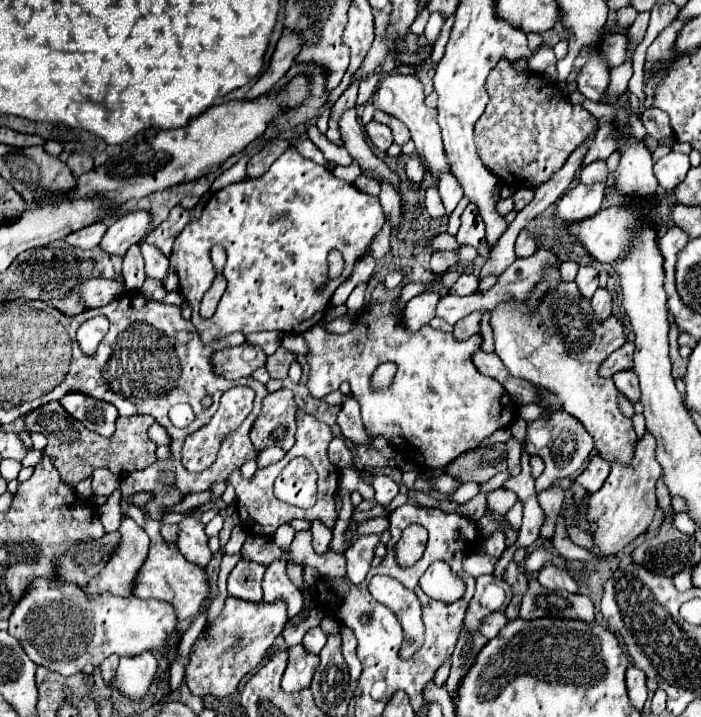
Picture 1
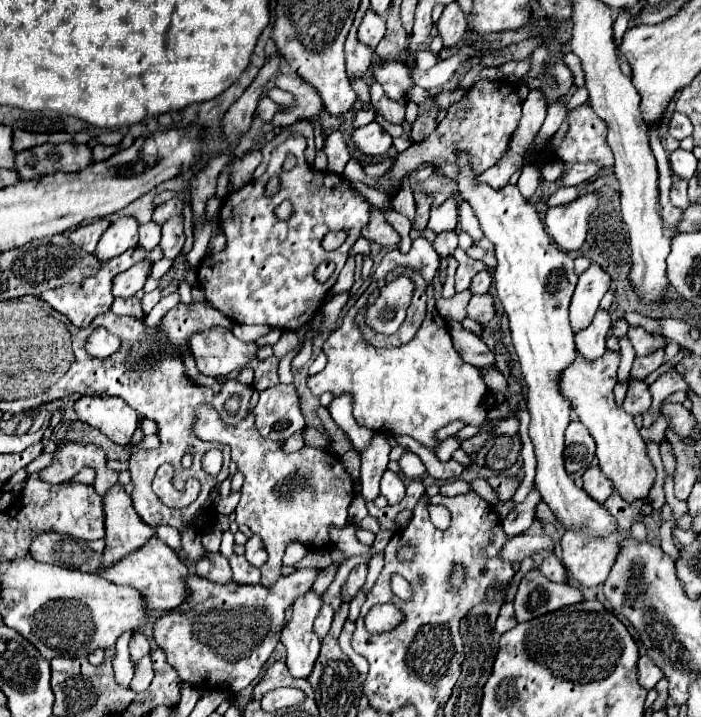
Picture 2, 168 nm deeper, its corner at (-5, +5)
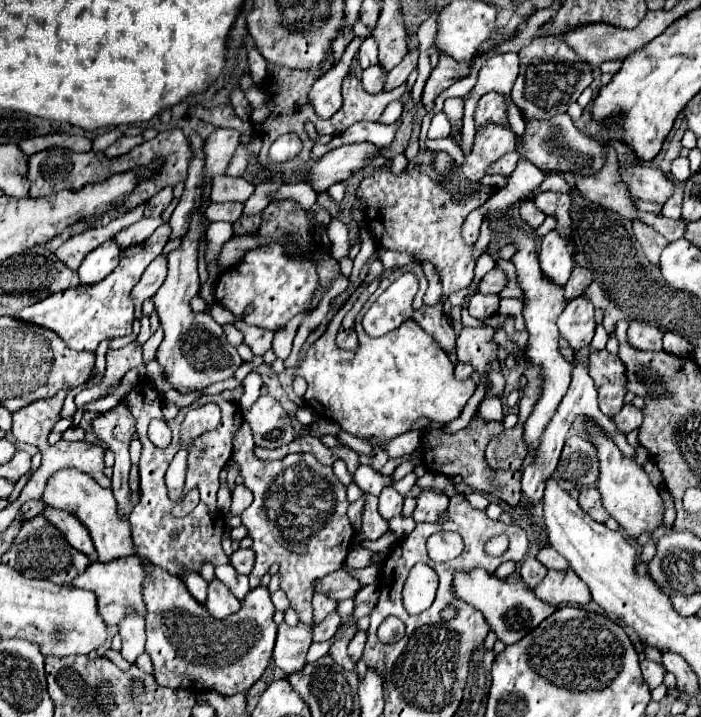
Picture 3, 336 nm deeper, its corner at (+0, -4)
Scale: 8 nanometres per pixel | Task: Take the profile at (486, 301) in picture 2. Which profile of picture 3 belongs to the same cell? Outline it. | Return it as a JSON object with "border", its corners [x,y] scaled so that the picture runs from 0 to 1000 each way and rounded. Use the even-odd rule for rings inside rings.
{"border":[[[676,410],[673,418],[668,421],[668,435],[676,444],[696,444],[702,438],[710,435],[710,424],[713,424],[713,413],[710,410]]]}

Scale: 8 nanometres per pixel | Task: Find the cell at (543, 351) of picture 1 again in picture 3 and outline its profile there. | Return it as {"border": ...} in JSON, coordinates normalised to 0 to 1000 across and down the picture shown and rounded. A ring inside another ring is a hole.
{"border":[[[842,597],[842,605],[853,625],[853,639],[856,639],[853,683],[859,689],[859,700],[867,717],[890,736],[890,742],[899,750],[910,750],[919,742],[933,742],[936,736],[942,736],[947,731],[947,703],[939,683],[930,678],[924,661],[904,642],[896,642],[882,628],[882,622],[873,614],[862,611],[853,600]]]}

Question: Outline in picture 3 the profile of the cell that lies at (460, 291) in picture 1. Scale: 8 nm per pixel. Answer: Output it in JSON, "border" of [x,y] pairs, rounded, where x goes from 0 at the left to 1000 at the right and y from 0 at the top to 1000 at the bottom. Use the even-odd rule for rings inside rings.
{"border":[[[705,374],[705,377],[699,377],[699,379],[688,388],[688,393],[685,393],[685,407],[693,407],[693,410],[710,410],[710,407],[719,404],[722,396],[725,396],[722,379]]]}

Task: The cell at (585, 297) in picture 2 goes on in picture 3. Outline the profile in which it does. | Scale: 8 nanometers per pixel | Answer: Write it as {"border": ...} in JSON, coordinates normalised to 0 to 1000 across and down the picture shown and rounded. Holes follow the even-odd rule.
{"border":[[[833,413],[810,421],[805,435],[796,441],[796,460],[819,488],[836,488],[850,463],[847,427]]]}

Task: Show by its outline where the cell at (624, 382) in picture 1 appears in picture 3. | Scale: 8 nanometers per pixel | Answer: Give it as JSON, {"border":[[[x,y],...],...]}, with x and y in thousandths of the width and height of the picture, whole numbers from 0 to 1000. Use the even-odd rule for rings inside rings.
{"border":[[[890,563],[890,569],[873,586],[876,586],[882,603],[896,605],[896,603],[913,597],[913,591],[916,591],[916,572],[902,566],[902,563]]]}

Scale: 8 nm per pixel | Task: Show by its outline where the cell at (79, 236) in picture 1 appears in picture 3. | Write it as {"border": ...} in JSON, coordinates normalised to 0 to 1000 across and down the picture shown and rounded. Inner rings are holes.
{"border":[[[197,287],[191,293],[183,293],[180,298],[168,301],[165,307],[160,307],[154,315],[137,315],[137,318],[126,318],[117,326],[103,329],[100,335],[94,335],[77,354],[83,363],[88,363],[100,377],[108,377],[114,371],[114,365],[123,360],[123,354],[128,354],[134,346],[140,346],[143,340],[148,340],[151,335],[157,335],[168,321],[197,310],[203,304],[203,293],[205,287]]]}

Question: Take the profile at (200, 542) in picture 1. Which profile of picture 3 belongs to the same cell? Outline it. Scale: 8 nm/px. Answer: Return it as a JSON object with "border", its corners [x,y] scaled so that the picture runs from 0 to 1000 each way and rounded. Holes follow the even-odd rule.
{"border":[[[305,809],[297,815],[297,854],[305,862],[322,865],[322,859],[328,859],[331,854],[340,854],[340,848],[342,848],[342,840],[314,809]]]}

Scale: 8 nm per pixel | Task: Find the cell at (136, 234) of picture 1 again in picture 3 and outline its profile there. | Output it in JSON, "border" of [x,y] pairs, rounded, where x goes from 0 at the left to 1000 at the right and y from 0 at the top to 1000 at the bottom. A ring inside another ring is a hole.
{"border":[[[163,335],[140,343],[134,351],[128,351],[128,357],[123,357],[123,363],[111,374],[114,396],[140,396],[143,391],[148,391],[151,382],[157,382],[168,371],[168,360],[171,346],[168,340],[163,340]]]}

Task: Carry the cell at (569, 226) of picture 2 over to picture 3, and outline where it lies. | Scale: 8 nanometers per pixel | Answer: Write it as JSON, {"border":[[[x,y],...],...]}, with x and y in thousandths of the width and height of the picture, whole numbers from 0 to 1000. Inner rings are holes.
{"border":[[[790,321],[782,324],[767,346],[767,365],[773,374],[773,382],[782,385],[785,393],[805,399],[813,388],[813,379],[819,374],[819,346],[807,340]]]}

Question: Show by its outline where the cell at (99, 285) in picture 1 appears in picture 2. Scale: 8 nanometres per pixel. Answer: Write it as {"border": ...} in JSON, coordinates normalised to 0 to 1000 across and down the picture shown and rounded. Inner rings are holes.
{"border":[[[201,364],[193,367],[190,372],[184,372],[181,378],[170,381],[161,389],[161,414],[187,414],[193,411],[198,403],[204,403],[210,384],[215,381],[215,367],[213,364]]]}

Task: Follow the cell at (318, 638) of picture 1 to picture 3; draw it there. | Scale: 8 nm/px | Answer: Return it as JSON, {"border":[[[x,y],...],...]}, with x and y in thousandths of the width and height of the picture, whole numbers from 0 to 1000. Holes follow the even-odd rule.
{"border":[[[448,826],[448,868],[459,868],[465,856],[479,851],[479,840],[468,834],[462,826]]]}

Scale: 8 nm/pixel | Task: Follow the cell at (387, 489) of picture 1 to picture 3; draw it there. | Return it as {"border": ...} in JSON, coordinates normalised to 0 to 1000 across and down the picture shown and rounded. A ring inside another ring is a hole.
{"border":[[[551,678],[542,689],[542,706],[539,714],[548,725],[556,725],[562,720],[573,717],[573,706],[576,706],[576,692],[571,692],[559,678]]]}

